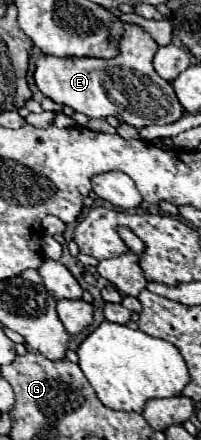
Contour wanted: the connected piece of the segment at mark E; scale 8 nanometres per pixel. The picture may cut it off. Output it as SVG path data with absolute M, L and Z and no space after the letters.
M126 24L126 36L120 40L120 54L110 60L102 58L56 58L42 56L36 62L34 80L44 96L60 106L66 104L90 118L114 116L120 122L132 124L138 130L144 126L164 126L182 118L182 106L170 82L162 80L152 66L158 44L146 30L136 24Z

